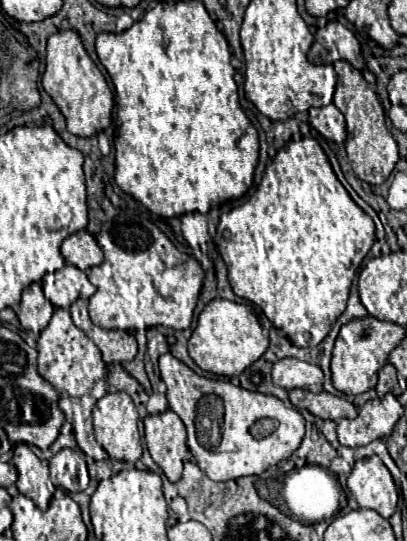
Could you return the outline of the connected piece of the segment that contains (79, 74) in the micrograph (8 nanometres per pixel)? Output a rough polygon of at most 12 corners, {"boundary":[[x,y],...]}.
{"boundary":[[72,29],[48,37],[42,87],[70,133],[110,125],[112,91]]}

